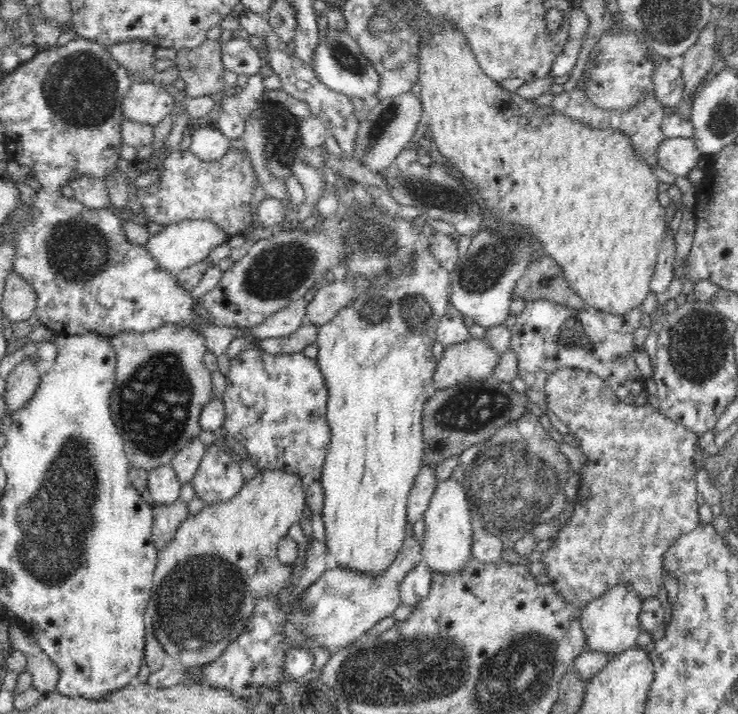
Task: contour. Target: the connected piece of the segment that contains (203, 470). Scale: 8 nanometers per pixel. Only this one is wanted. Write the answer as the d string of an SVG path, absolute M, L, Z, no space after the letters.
M216 442L206 448L191 482L196 497L206 506L230 500L244 484L238 457Z

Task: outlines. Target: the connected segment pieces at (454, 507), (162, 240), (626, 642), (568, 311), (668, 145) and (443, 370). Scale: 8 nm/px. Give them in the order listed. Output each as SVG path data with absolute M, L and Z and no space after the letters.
M452 477L438 482L424 519L426 532L422 555L427 561L429 570L446 575L462 573L462 570L467 568L466 565L473 560L472 546L475 528L464 483L454 480Z
M183 220L165 225L164 230L148 238L144 247L152 253L152 257L158 261L160 267L168 271L178 272L192 266L192 264L206 260L208 254L216 246L228 242L229 238L230 235L222 227L210 220Z
M618 584L604 592L600 598L587 602L582 606L580 623L586 633L586 651L604 652L615 655L625 652L637 644L640 629L640 612L642 612L642 598L629 586Z
M546 299L527 302L524 311L516 317L516 323L510 327L512 336L508 347L517 355L517 374L526 381L525 393L529 402L537 404L560 433L568 434L568 427L548 408L544 394L548 376L560 368L591 371L610 386L620 384L619 400L626 404L633 405L642 390L651 388L650 381L642 376L634 361L637 351L634 331L641 326L642 318L640 306L624 315L605 314L574 309Z
M666 138L658 144L658 166L668 173L687 177L688 173L698 167L704 154L698 151L693 138Z
M470 338L447 346L433 376L433 390L446 390L466 380L493 380L500 355L486 339Z

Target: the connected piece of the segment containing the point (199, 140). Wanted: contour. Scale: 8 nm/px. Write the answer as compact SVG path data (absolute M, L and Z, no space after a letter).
M202 125L200 129L196 128L191 136L189 150L200 160L211 162L211 160L221 160L230 146L231 140L224 128Z

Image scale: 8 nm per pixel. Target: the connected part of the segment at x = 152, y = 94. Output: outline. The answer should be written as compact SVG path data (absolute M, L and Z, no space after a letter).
M135 82L124 98L123 118L154 127L174 112L174 106L175 99L163 87Z

